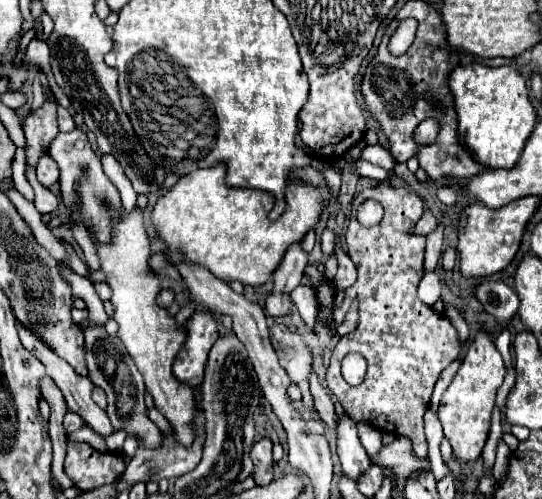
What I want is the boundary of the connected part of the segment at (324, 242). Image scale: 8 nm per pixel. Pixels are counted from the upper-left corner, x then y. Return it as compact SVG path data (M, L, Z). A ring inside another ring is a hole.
M325 228L323 234L321 234L321 248L323 248L323 254L325 256L331 256L333 250L335 250L335 232Z

